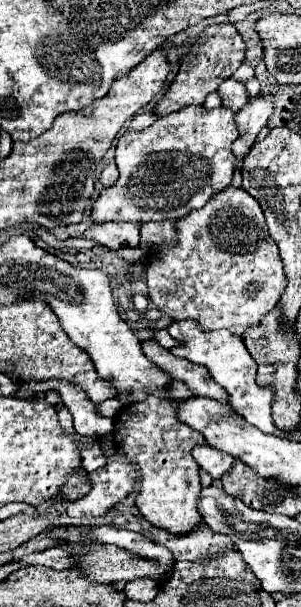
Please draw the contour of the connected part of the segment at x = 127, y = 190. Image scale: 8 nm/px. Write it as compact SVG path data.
M185 107L159 117L149 129L127 131L119 137L115 151L119 179L95 199L93 223L181 219L189 211L203 207L215 193L227 189L233 179L235 157L231 143L235 139L237 125L227 107Z

